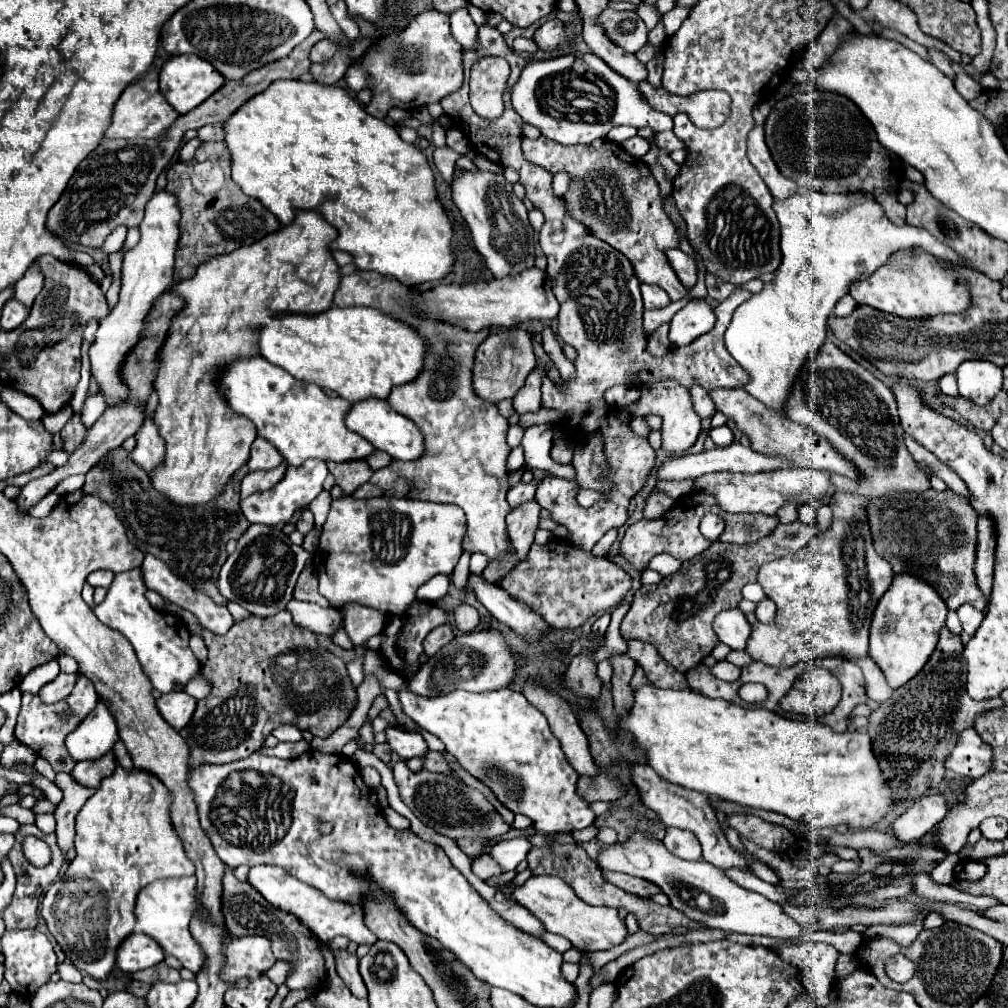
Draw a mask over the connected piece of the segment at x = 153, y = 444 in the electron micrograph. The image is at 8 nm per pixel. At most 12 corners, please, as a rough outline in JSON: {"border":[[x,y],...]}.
{"border":[[158,396],[144,406],[146,420],[134,434],[132,460],[152,470],[164,456],[164,442],[154,422]]}

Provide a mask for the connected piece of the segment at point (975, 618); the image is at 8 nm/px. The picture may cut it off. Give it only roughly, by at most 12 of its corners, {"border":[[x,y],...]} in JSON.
{"border":[[970,604],[956,610],[964,632],[970,636],[982,624],[984,614]]}

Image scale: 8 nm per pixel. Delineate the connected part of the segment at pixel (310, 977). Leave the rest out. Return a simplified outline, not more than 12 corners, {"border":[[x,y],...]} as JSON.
{"border":[[224,874],[222,912],[236,938],[266,936],[290,964],[290,990],[328,984],[320,940]]}

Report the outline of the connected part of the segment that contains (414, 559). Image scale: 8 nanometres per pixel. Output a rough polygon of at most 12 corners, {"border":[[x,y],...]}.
{"border":[[332,502],[314,552],[330,606],[402,614],[450,576],[460,506]]}

